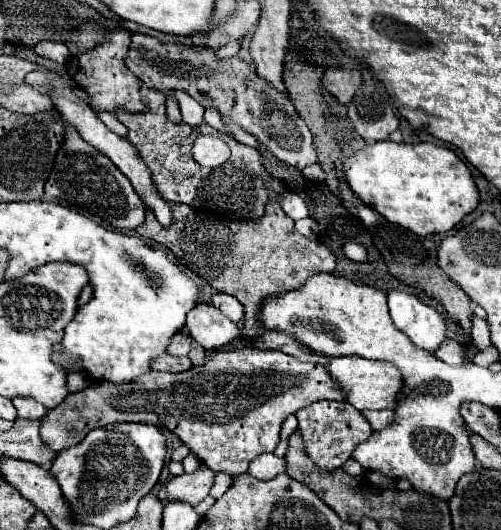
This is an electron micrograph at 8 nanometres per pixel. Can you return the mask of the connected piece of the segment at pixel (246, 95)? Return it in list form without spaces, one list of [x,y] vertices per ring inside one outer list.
[[[132,34],[124,62],[132,74],[136,74],[148,86],[160,90],[162,94],[172,96],[172,88],[182,88],[204,108],[210,106],[216,108],[222,116],[230,116],[238,126],[254,134],[258,142],[262,142],[278,160],[300,170],[318,162],[312,134],[294,110],[292,102],[278,90],[274,90],[266,80],[258,78],[258,74],[250,70],[244,60],[216,60],[214,50],[204,46],[190,48],[172,42],[162,44],[158,38]]]

